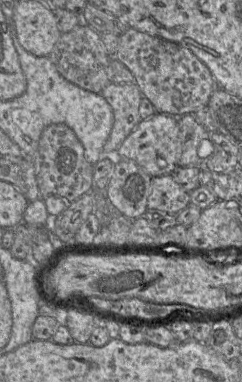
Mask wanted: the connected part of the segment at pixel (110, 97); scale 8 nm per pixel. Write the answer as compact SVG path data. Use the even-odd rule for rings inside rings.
M109 83L100 93L112 108L113 126L111 133L103 147L103 156L117 158L116 151L127 136L135 129L141 121L139 106L142 93L136 83L133 84L114 84Z

